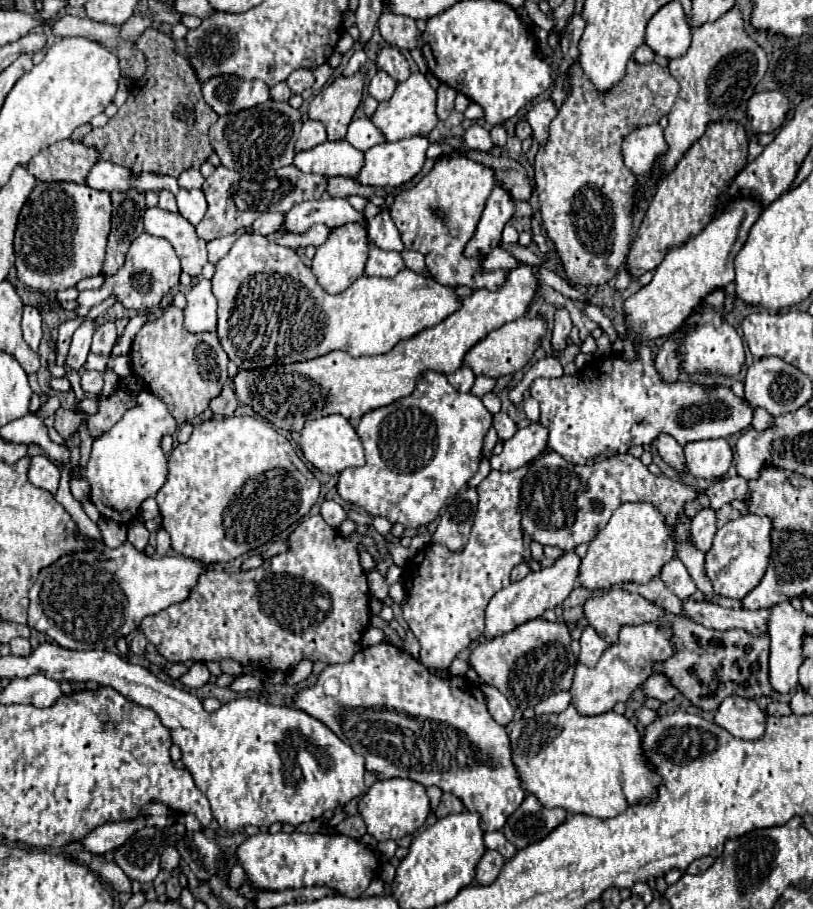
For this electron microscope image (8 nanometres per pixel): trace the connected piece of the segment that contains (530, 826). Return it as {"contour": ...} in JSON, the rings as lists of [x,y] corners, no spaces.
{"contour":[[[525,795],[521,807],[509,815],[501,833],[517,847],[523,849],[535,841],[547,837],[567,817],[565,809],[547,809],[535,795]]]}

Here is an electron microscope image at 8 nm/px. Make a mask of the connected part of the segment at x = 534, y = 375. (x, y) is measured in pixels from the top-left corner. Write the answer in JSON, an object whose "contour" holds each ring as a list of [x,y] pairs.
{"contour":[[[547,355],[547,357],[535,361],[535,363],[531,365],[531,369],[525,373],[525,377],[523,377],[523,379],[517,383],[517,387],[511,391],[509,399],[511,399],[515,405],[519,405],[523,391],[531,387],[533,379],[539,379],[539,377],[561,377],[561,375],[563,375],[563,367],[561,367],[559,359]]]}

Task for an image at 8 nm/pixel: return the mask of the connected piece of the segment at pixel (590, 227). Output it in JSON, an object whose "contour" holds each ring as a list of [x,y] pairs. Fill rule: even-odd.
{"contour":[[[635,59],[627,63],[627,75],[619,81],[619,85],[607,93],[595,91],[593,83],[585,77],[579,63],[571,67],[569,79],[571,95],[551,123],[547,145],[541,147],[535,157],[535,187],[541,205],[543,229],[555,243],[557,255],[563,261],[569,281],[577,285],[605,285],[611,277],[617,275],[617,269],[625,261],[631,245],[631,201],[637,177],[623,163],[623,137],[639,125],[659,123],[659,119],[673,107],[673,101],[679,93],[679,83],[665,67],[659,67],[657,63],[641,65]]]}

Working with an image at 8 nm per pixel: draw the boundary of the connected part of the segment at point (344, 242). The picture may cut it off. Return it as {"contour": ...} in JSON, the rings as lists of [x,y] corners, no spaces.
{"contour":[[[345,223],[345,227],[331,229],[327,241],[317,247],[311,269],[313,275],[317,277],[317,283],[327,293],[343,293],[355,279],[363,275],[367,255],[369,255],[369,241],[367,241],[365,227],[361,223]]]}

